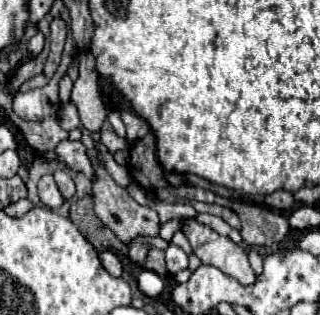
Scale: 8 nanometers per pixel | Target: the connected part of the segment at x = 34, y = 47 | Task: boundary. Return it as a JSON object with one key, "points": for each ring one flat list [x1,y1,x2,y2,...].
{"points":[[38,32,35,37,31,37,29,39,29,43,27,43,27,51,29,51,29,55,39,55,41,51,43,51,43,45,45,45,45,37,43,37,43,33]]}

